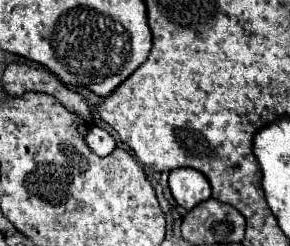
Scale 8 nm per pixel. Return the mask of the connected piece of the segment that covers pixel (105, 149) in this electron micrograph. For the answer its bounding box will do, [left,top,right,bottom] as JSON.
[86,125,116,157]

